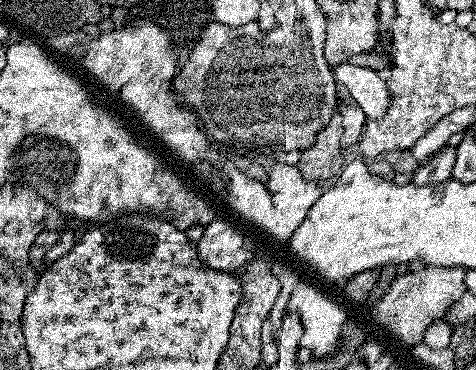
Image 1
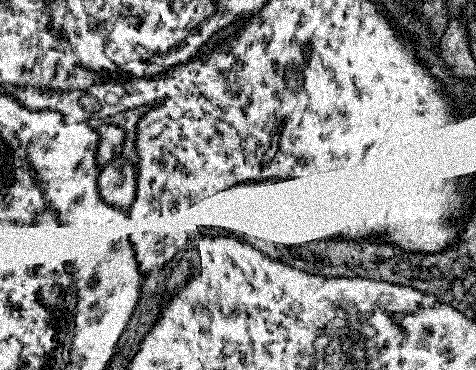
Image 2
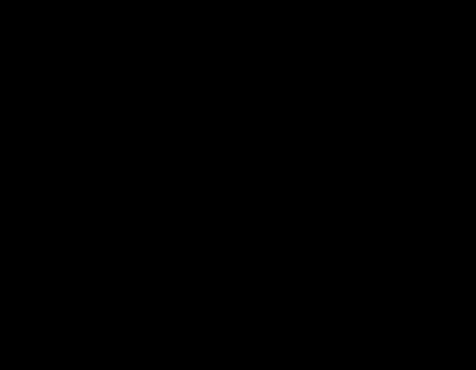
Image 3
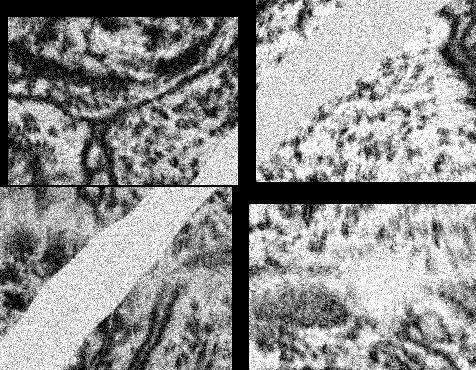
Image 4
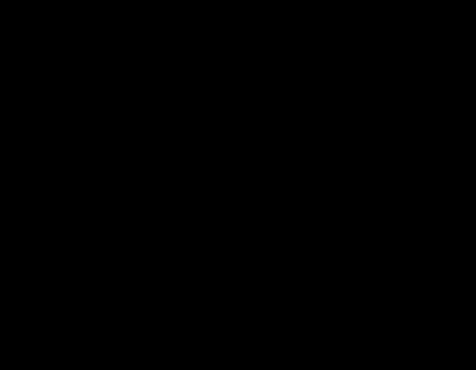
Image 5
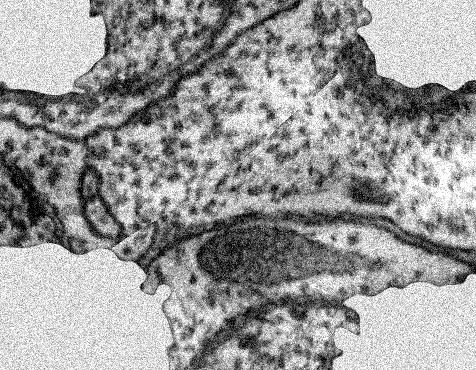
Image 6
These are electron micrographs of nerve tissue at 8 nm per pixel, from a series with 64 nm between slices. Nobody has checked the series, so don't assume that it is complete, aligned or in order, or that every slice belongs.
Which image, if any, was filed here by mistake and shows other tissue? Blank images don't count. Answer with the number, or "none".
1

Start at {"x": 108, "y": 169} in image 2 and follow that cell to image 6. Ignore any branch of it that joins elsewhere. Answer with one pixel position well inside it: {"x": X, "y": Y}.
{"x": 98, "y": 215}

